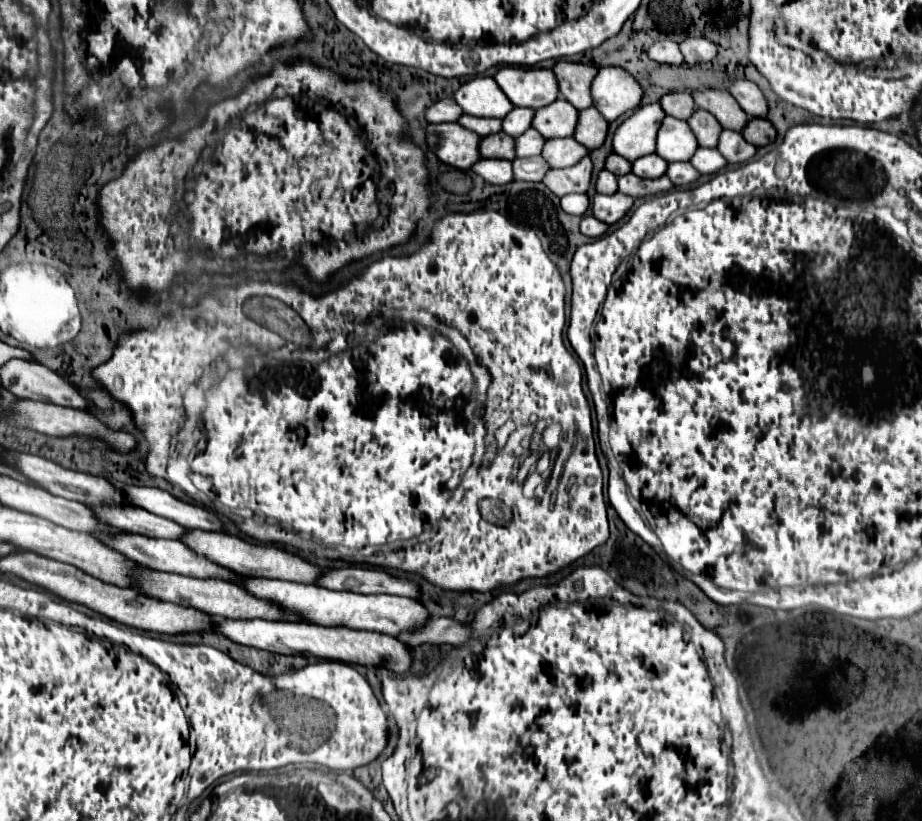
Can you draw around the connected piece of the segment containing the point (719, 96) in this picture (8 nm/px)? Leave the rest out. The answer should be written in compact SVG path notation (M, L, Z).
M720 89L692 91L692 99L696 101L696 107L710 111L724 129L742 131L742 127L748 123L748 115L740 109L736 101L732 101L728 91L720 91Z

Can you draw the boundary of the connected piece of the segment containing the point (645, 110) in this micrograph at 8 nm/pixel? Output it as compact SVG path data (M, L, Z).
M658 103L640 105L628 119L620 123L612 137L614 151L624 159L638 159L656 149L656 131L666 113Z

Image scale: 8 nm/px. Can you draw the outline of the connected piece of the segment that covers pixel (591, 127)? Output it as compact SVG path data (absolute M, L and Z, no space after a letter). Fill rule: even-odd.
M590 107L590 109L584 109L578 113L578 123L576 123L572 137L580 145L584 145L588 149L596 149L604 143L606 131L608 131L608 123L594 107Z

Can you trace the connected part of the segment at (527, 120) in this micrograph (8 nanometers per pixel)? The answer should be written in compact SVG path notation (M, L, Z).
M514 107L514 109L502 119L502 131L508 133L510 137L518 137L520 133L524 133L524 131L530 127L532 115L534 115L534 109Z

